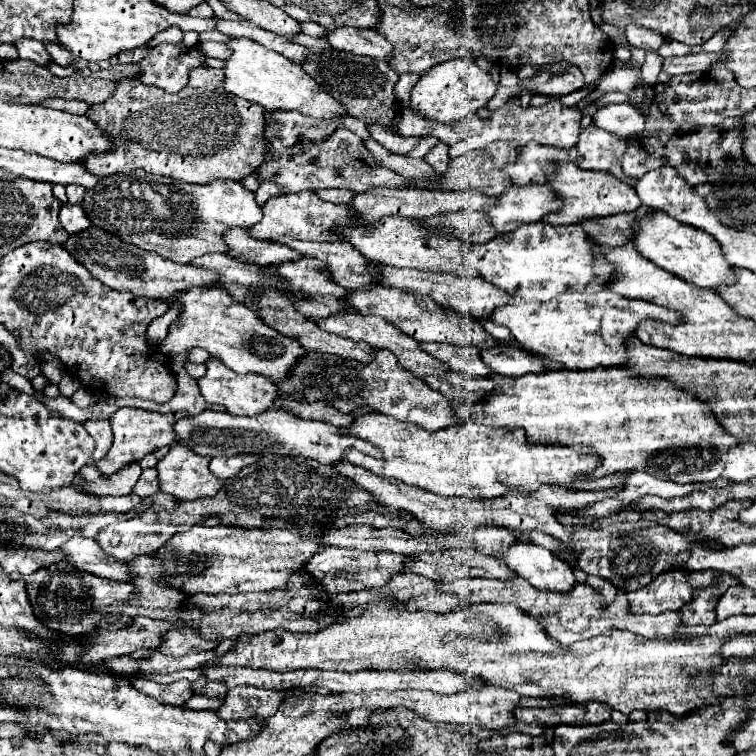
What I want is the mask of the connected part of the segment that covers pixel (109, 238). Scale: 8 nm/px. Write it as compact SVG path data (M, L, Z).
M96 226L70 236L64 246L102 284L110 286L112 290L132 292L132 294L138 294L138 296L144 296L150 300L174 298L174 294L180 294L182 290L190 290L190 286L212 288L218 284L218 274L214 274L214 270L202 270L200 266L172 262L154 252L146 252L134 244L122 242L118 236L114 236L102 228L96 228Z

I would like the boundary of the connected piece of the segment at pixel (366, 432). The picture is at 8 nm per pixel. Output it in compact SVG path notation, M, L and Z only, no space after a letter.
M366 414L356 418L354 424L342 432L360 436L384 452L382 460L374 460L356 450L348 450L346 460L350 464L364 466L378 476L396 478L440 496L498 498L518 488L532 492L542 484L570 486L580 474L590 474L602 464L598 454L582 454L568 446L550 446L542 442L530 444L524 432L518 434L518 428L508 426L498 428L468 422L450 426L442 432L428 432L416 424L398 422L384 414Z

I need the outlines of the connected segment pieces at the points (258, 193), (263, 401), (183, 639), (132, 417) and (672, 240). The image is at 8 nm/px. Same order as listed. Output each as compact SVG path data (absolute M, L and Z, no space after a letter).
M264 181L260 184L259 188L254 192L256 201L259 205L264 204L272 197L277 197L284 194L278 186L272 181Z
M210 358L206 362L206 368L208 368L206 376L198 380L206 402L214 402L214 404L224 406L224 410L228 414L232 414L232 416L256 416L256 414L262 414L262 412L272 408L276 398L280 398L278 388L268 378L264 378L262 374L244 374L244 376L236 374L236 372L228 370L222 362L218 362L218 358Z
M180 628L180 630L168 630L162 636L162 642L158 650L168 656L184 656L190 652L204 652L204 650L214 650L218 646L216 640L204 640L200 638L192 628Z
M120 408L110 418L110 426L114 432L114 444L108 456L102 462L96 462L96 468L108 476L132 462L140 462L146 454L152 454L154 450L162 446L172 446L174 442L178 442L178 436L174 434L174 422L186 416L188 414L182 414L182 412L158 414L158 412L146 412L146 410L136 410L136 408Z
M656 210L656 214L650 214L650 218L644 218L634 226L634 244L644 258L698 288L714 290L718 286L734 284L734 266L726 262L718 240L698 228L676 222L662 210Z

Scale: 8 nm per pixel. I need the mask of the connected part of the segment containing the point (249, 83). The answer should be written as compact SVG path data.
M232 38L228 46L234 50L234 54L230 56L230 60L224 62L226 92L260 104L264 112L296 110L316 120L334 120L338 116L346 116L346 108L338 100L326 94L318 86L318 82L314 82L314 78L310 78L310 74L306 74L298 64L286 60L278 52L268 50L262 44L246 40L246 38Z

